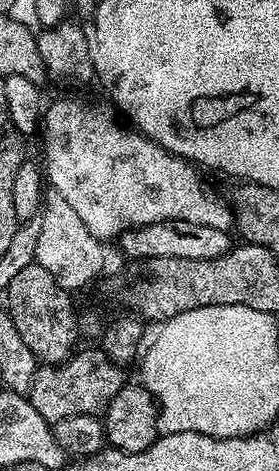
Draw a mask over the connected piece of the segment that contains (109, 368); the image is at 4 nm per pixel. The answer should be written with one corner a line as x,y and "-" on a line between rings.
80,349
74,357
59,366
37,366
26,398
50,425
62,421
62,417
74,417
78,413
100,415
125,387
124,371
121,364
112,362
102,350

